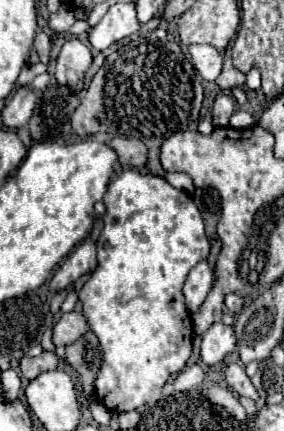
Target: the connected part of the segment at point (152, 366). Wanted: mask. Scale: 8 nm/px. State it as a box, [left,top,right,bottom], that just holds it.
[79,170,211,412]

